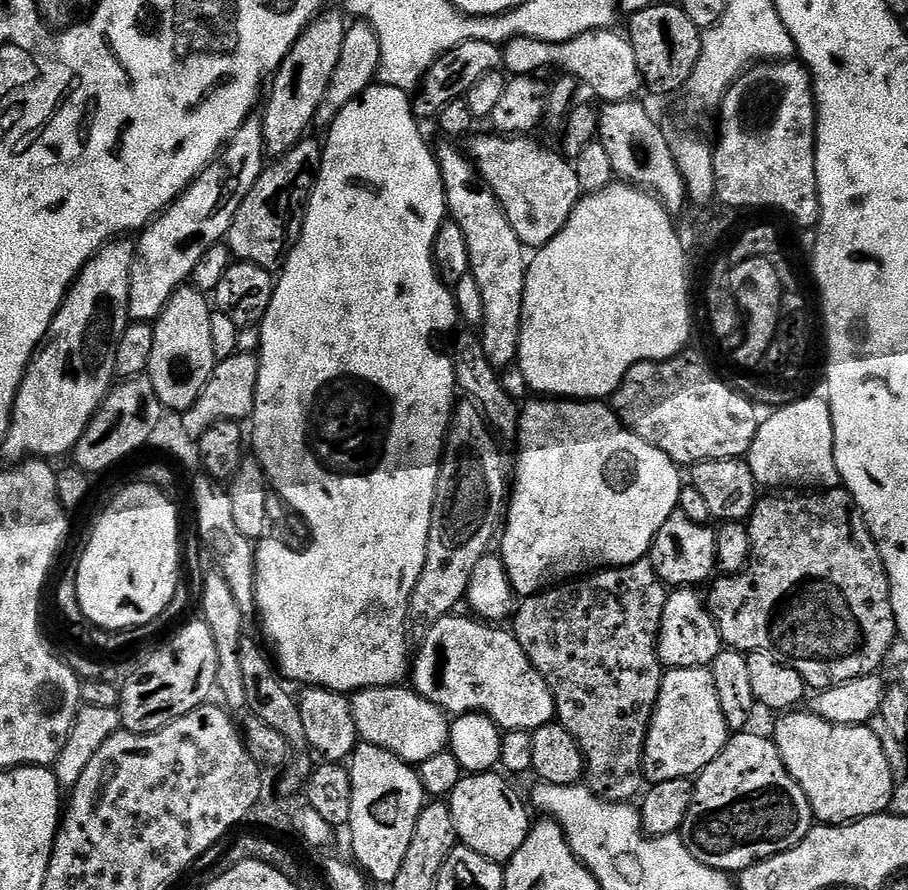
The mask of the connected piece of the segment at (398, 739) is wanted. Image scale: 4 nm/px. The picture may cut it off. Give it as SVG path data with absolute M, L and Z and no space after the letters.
M408 686L364 688L351 697L354 726L365 744L373 744L394 754L407 764L419 766L449 751L449 717L434 702L422 698Z

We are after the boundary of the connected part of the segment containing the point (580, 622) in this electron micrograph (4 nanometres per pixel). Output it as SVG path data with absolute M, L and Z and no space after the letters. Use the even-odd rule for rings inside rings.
M645 558L625 568L597 570L535 596L523 597L510 624L526 658L530 658L534 670L542 674L554 698L556 720L582 750L586 786L609 804L635 801L646 784L644 743L665 674L656 643L668 594L669 589L658 578L651 559Z

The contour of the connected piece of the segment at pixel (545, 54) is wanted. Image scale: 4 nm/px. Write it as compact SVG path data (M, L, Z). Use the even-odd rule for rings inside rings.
M599 28L594 32L580 34L578 38L572 38L570 42L542 42L536 38L514 38L509 44L503 45L502 48L502 68L509 77L513 76L536 76L544 74L547 68L557 68L560 74L571 78L581 85L584 84L600 99L604 104L613 104L639 97L642 92L642 81L638 62L634 58L634 50L631 42L628 41L627 35L616 33L616 30Z

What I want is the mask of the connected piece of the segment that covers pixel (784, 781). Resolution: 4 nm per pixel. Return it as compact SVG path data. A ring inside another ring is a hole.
M752 731L735 733L722 754L718 754L718 758L714 758L714 762L710 762L710 766L703 768L699 776L695 777L692 805L679 831L690 854L694 854L698 862L713 868L718 874L739 874L759 860L790 850L798 846L798 842L802 842L802 838L806 838L806 834L814 826L808 799L786 770L776 749L775 739L768 737L767 740Z

